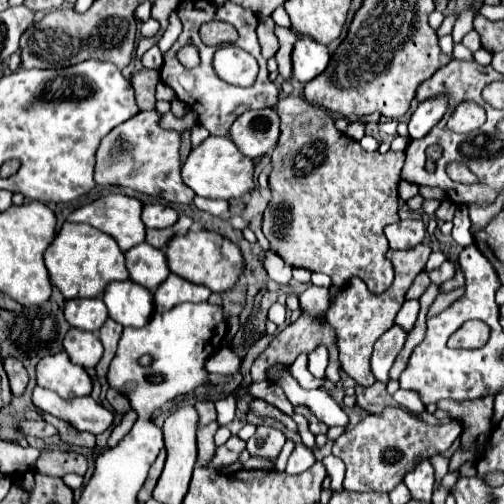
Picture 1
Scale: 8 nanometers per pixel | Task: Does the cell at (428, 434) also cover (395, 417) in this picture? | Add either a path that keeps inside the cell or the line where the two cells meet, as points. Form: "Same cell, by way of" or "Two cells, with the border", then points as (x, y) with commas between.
Same cell, by way of (416, 424)

